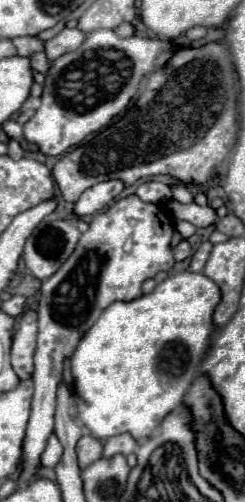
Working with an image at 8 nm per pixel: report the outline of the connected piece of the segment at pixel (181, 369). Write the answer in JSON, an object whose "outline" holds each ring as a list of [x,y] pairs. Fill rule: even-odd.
{"outline":[[[185,270],[165,278],[149,294],[129,302],[117,300],[105,308],[99,320],[79,340],[71,356],[75,358],[71,360],[71,374],[75,386],[77,416],[91,432],[91,436],[97,440],[107,440],[111,436],[129,432],[135,440],[141,440],[147,438],[169,412],[181,408],[183,396],[199,372],[201,360],[215,336],[213,310],[219,300],[221,292],[213,280],[209,280],[205,274]]]}

